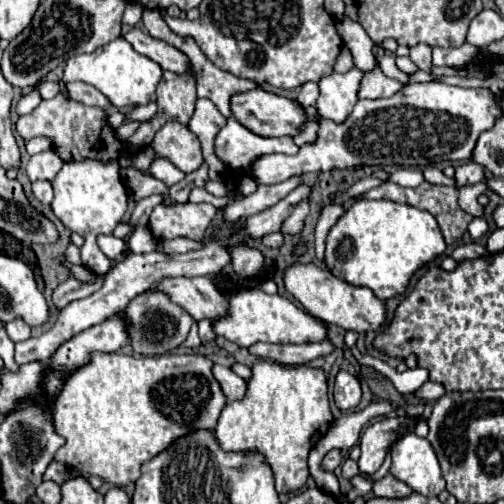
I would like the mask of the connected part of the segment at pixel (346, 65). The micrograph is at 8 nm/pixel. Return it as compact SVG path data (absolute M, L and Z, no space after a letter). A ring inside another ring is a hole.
M342 48L340 56L336 58L336 64L334 64L334 72L348 72L354 68L354 60L352 60L352 54L348 48Z

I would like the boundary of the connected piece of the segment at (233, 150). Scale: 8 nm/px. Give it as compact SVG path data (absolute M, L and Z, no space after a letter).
M230 118L228 124L216 136L216 154L230 168L230 172L238 172L238 168L248 170L258 156L276 152L296 154L298 146L290 136L282 138L256 136L234 118Z

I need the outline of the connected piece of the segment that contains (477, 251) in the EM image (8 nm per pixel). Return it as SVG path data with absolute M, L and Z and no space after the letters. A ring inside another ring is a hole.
M462 244L462 246L456 246L454 252L452 252L452 258L456 262L464 262L464 260L474 260L474 258L480 258L480 256L486 256L488 250L486 246L480 246L480 244Z

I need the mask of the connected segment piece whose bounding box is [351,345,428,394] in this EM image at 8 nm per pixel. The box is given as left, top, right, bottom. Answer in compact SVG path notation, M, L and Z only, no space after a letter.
M356 345L351 348L351 352L360 364L371 366L381 374L386 374L386 377L396 386L396 390L400 394L412 394L412 392L420 390L420 386L424 382L428 382L428 370L426 368L418 366L414 370L398 372L396 368L388 366L383 360L374 358L369 354L361 354Z

